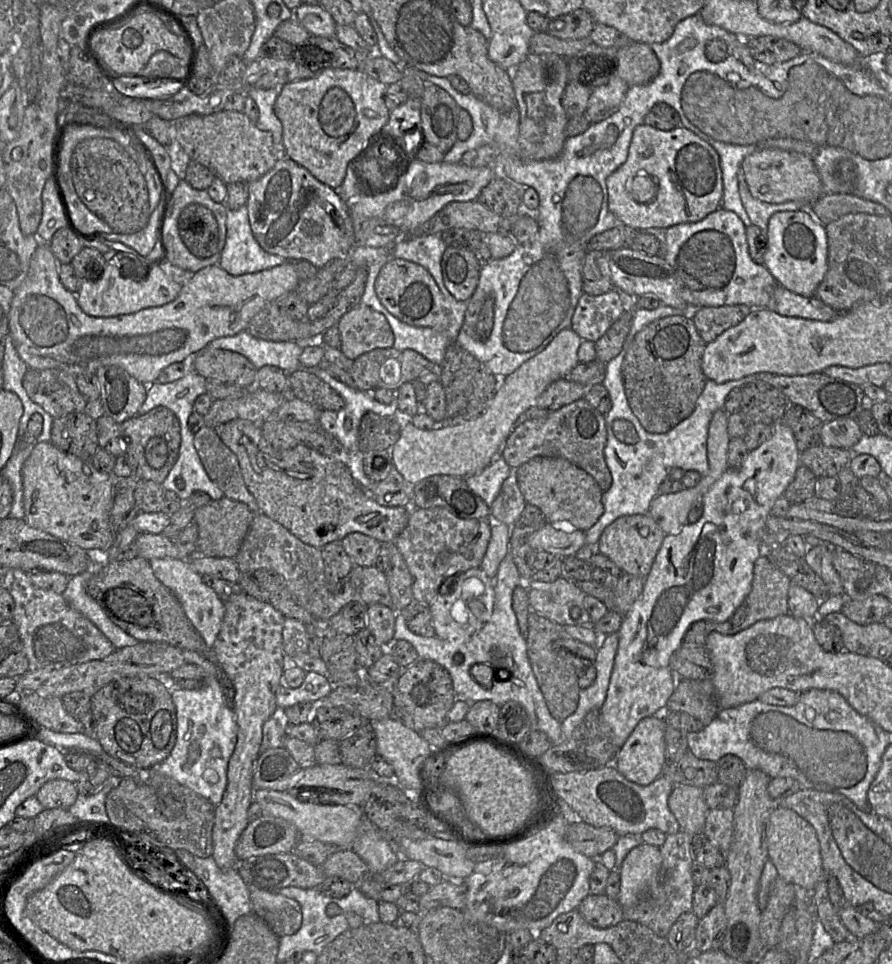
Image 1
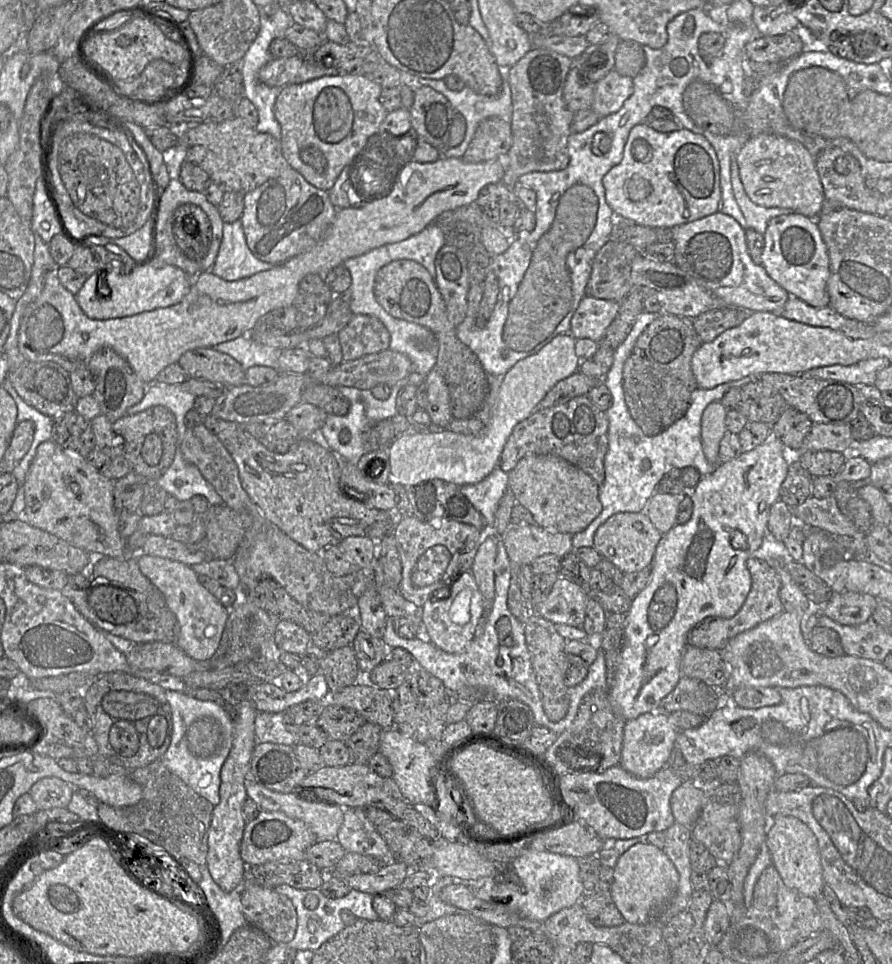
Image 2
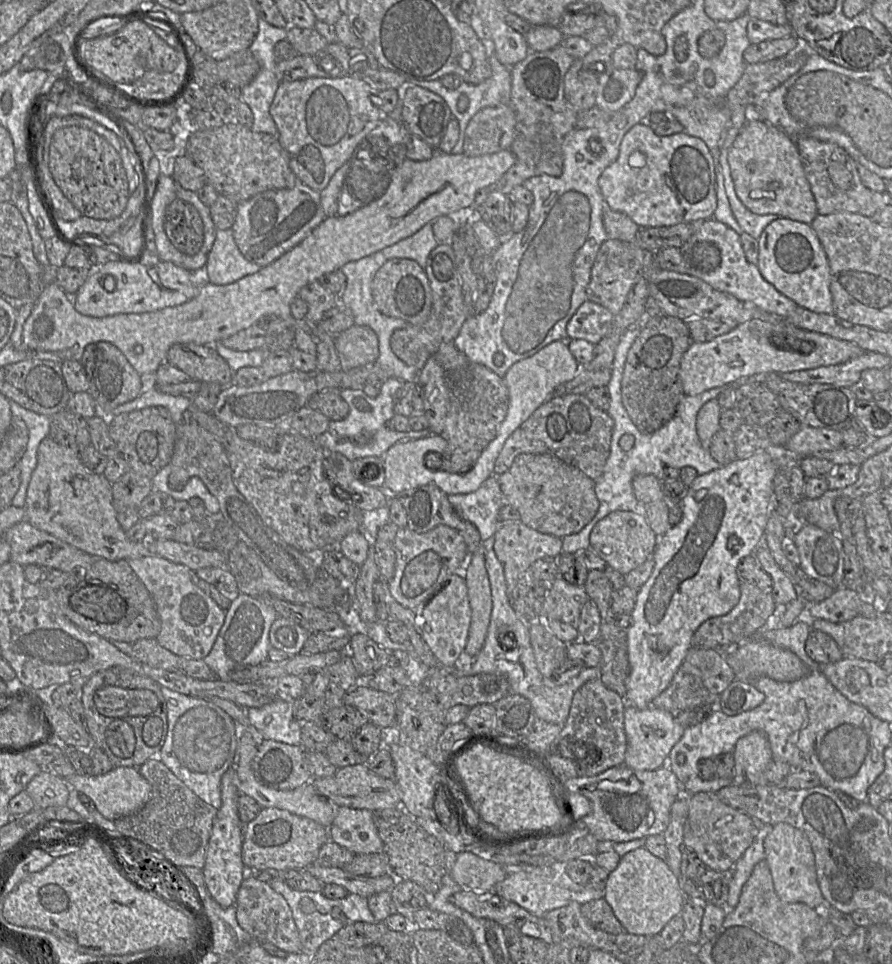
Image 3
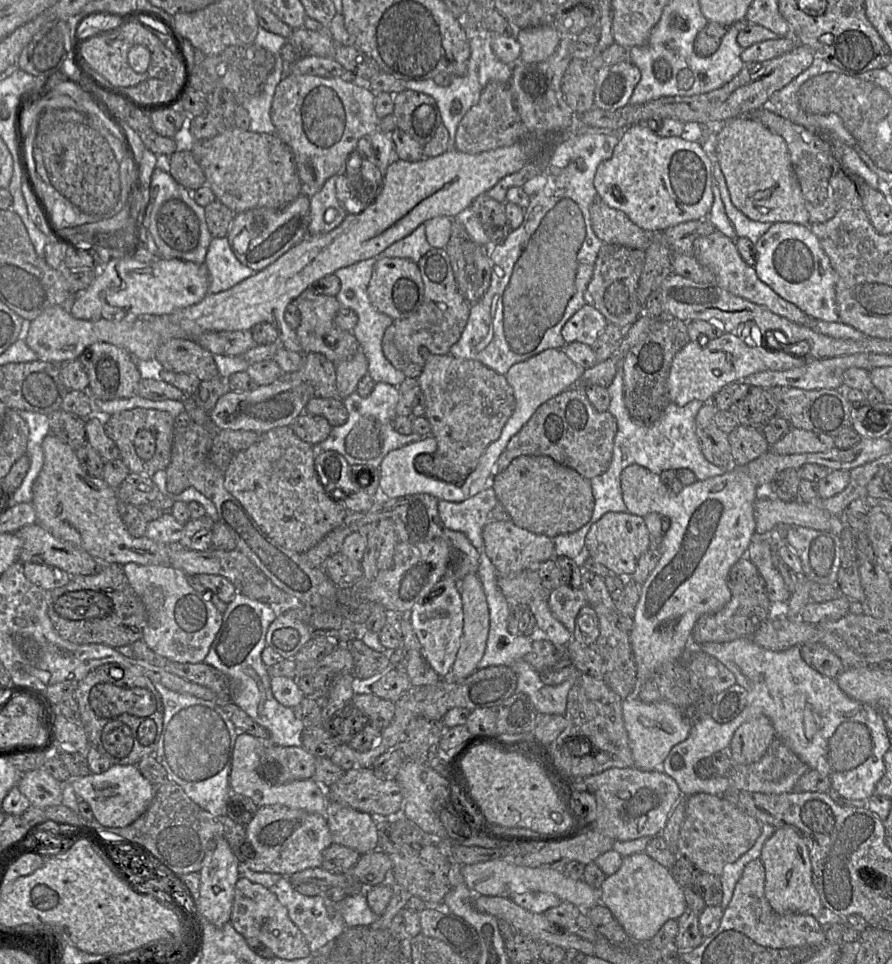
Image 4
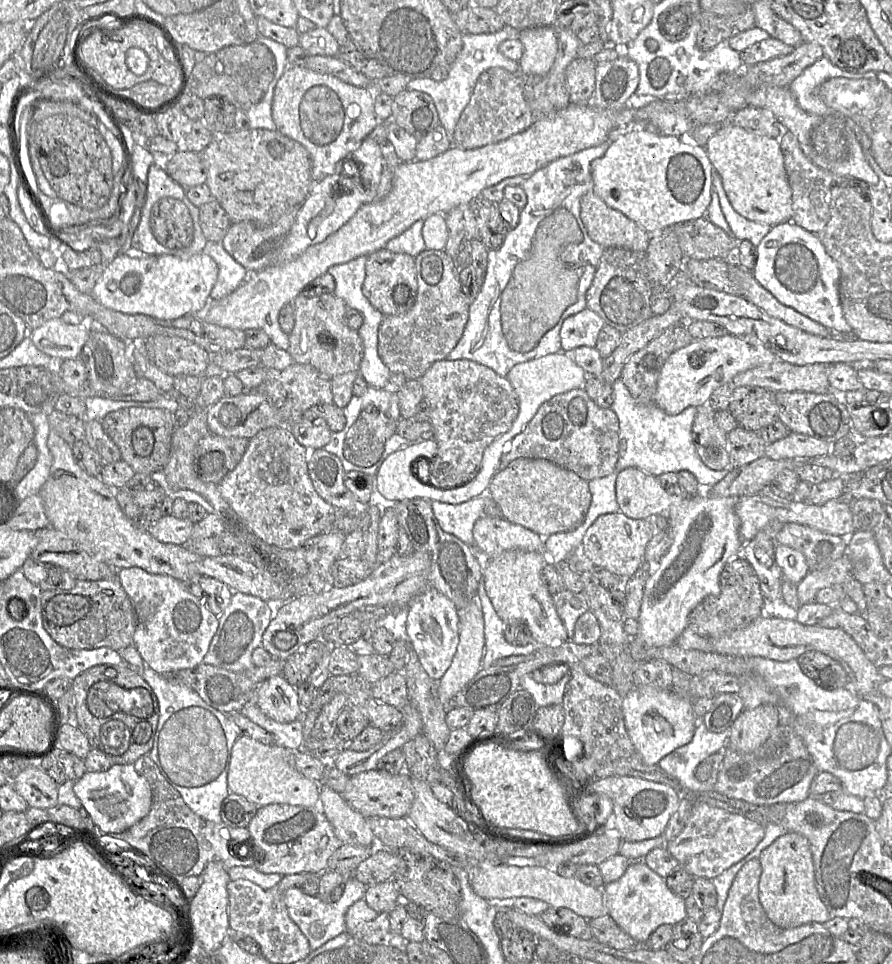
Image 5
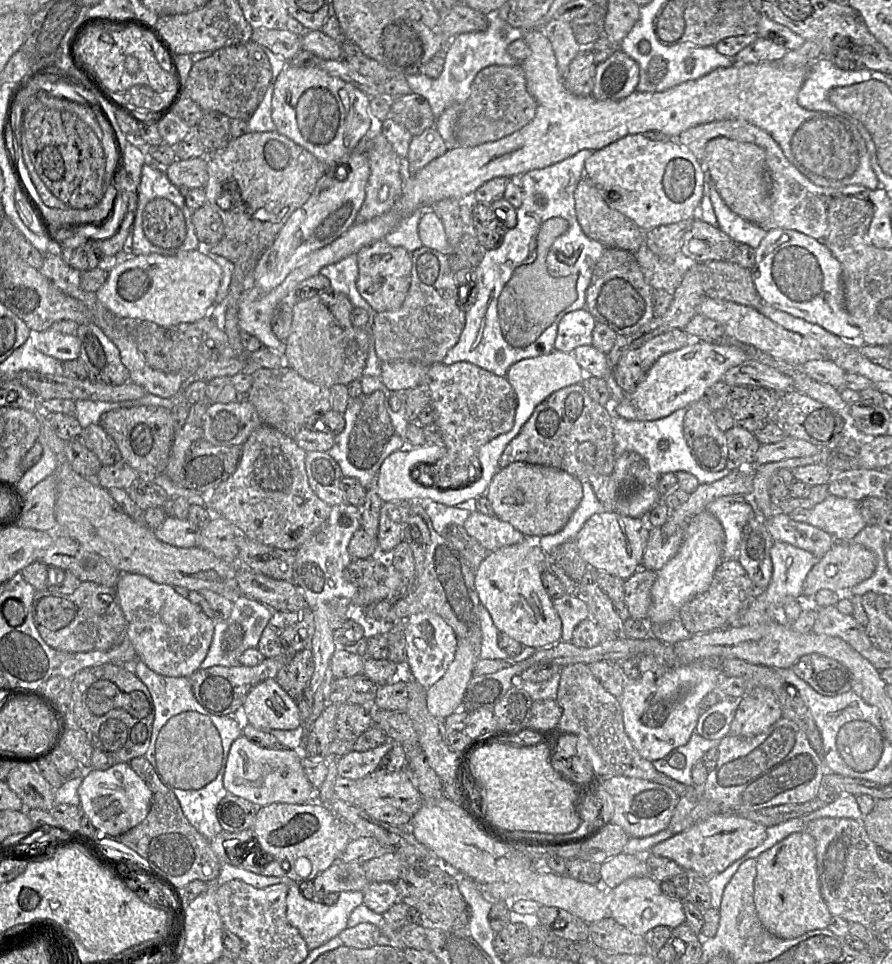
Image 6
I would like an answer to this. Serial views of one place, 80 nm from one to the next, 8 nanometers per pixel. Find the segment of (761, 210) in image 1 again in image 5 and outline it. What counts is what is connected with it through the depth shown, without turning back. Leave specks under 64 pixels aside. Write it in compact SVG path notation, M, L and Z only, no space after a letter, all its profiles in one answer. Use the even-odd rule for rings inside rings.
M712 172L712 188L717 192L721 211L727 221L731 236L737 241L747 240L753 246L758 246L763 237L769 232L771 226L748 220L738 214L731 206L723 188L720 176Z

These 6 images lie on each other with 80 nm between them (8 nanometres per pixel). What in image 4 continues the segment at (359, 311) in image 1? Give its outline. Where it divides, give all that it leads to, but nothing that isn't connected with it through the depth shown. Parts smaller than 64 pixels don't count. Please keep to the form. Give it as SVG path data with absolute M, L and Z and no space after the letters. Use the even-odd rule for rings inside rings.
M360 347L353 358L336 364L336 397L343 400L355 392L358 382L367 373L368 360Z

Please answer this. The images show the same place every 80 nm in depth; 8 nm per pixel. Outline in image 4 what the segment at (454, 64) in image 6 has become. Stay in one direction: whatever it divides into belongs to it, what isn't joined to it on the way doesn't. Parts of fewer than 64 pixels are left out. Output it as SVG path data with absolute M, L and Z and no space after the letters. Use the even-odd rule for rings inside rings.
M482 27L467 28L467 37L470 43L471 54L467 62L465 75L454 77L448 86L439 86L433 79L421 81L410 80L405 83L406 89L428 94L436 101L442 123L449 132L448 150L456 150L455 138L458 125L467 111L478 103L485 86L493 81L509 83L512 76L512 65L502 62L493 52L491 32Z

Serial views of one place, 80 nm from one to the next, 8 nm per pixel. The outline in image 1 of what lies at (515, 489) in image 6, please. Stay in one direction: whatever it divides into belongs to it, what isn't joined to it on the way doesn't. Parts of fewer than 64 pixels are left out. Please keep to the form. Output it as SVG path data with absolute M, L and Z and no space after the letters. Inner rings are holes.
M538 456L516 469L517 483L527 504L538 507L549 524L587 531L602 516L602 493L595 479L577 465L559 457Z

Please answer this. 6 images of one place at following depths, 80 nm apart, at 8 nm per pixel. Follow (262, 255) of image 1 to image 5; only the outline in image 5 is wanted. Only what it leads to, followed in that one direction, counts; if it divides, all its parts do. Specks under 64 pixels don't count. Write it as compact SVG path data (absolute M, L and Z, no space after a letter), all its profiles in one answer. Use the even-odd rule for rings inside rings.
M208 241L203 253L208 254L219 269L217 280L210 292L211 301L226 297L246 281L250 275L250 272L235 261L220 242Z

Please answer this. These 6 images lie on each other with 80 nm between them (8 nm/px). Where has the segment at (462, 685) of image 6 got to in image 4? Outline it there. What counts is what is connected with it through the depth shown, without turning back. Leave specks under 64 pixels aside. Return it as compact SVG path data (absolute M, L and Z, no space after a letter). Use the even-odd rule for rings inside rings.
M469 574L459 582L459 590L463 608L463 632L461 643L453 666L444 680L462 681L478 669L478 664L483 657L489 632L489 608L482 582L477 575Z

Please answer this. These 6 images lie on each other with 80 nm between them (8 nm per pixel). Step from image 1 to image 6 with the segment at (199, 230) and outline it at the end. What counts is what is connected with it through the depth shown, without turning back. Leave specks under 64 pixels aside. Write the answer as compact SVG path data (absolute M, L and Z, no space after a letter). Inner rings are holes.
M166 198L151 200L145 207L143 230L147 239L163 249L179 249L187 234L187 224L180 208Z

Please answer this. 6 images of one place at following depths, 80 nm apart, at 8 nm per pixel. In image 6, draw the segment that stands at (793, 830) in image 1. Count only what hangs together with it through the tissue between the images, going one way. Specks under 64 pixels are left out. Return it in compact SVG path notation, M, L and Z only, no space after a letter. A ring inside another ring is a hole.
M806 831L794 832L757 858L754 901L763 926L782 939L797 938L809 931L826 929L832 918L820 889L816 841Z

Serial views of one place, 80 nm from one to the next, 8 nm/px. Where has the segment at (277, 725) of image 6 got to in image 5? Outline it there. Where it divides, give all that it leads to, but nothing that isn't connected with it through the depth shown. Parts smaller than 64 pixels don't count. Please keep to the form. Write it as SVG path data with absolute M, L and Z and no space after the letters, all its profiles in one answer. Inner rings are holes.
M281 674L272 676L259 685L256 704L263 714L279 723L289 723L304 715L297 689Z

